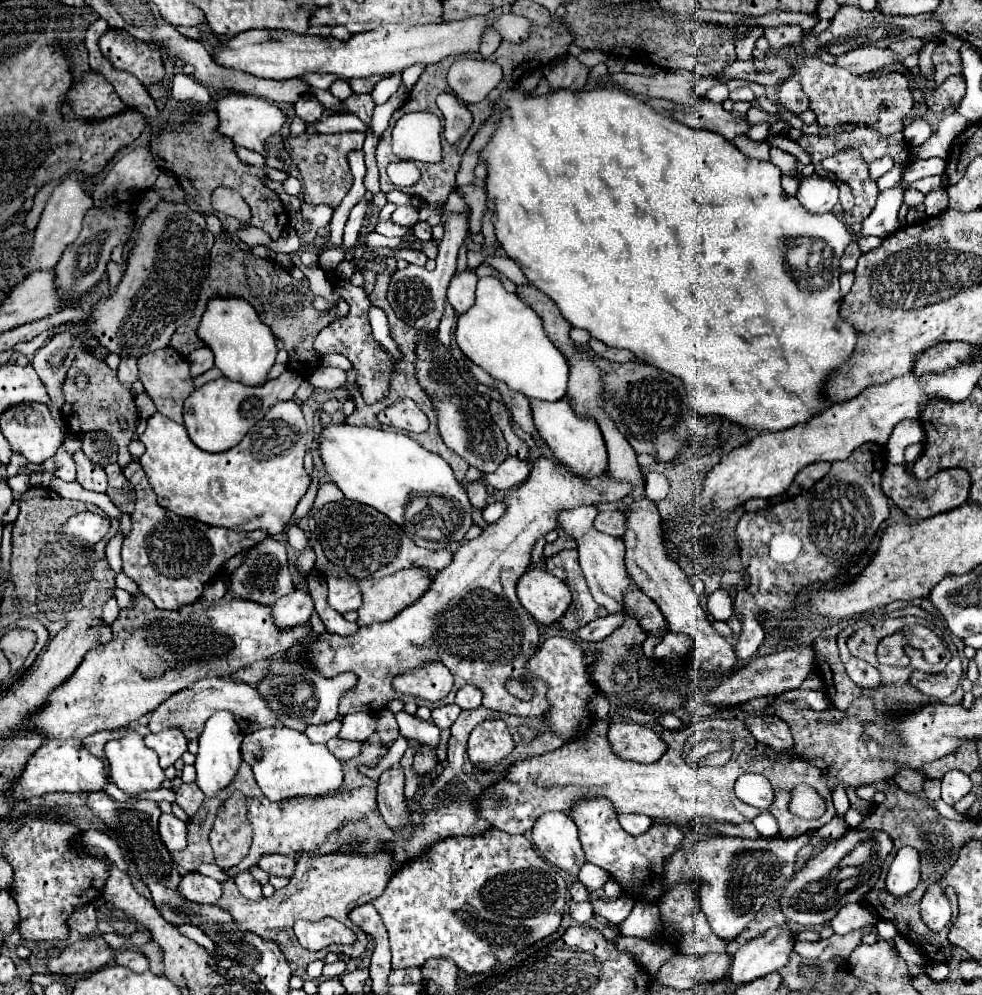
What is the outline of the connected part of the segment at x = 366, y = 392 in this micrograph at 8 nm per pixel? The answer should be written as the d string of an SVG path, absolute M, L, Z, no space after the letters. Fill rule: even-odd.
M345 280L345 282L339 282L339 294L341 294L341 298L345 298L351 304L349 314L319 332L319 336L315 338L315 352L319 352L319 354L337 352L337 354L347 356L351 360L353 368L357 370L357 384L359 384L365 404L375 404L389 394L393 356L389 356L389 352L379 342L375 342L375 338L371 334L371 324L369 324L369 316L367 316L371 302L369 302L367 294L363 292L363 288L353 286L351 282Z

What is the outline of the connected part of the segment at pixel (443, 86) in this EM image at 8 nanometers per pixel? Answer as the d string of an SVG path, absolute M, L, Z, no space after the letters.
M445 58L437 64L431 64L423 70L421 78L417 80L415 88L409 94L409 100L399 108L399 112L415 112L415 110L425 110L425 112L439 112L435 98L443 92L449 92L447 84L447 70L451 66L451 58Z

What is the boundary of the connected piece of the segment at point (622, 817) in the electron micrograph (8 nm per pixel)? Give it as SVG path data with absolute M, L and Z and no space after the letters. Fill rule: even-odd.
M619 814L617 820L619 820L621 828L633 836L647 832L649 826L653 824L653 820L649 816L641 816L641 814Z

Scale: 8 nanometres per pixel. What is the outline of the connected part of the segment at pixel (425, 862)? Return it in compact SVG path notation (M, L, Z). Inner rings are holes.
M491 828L487 830L485 834L481 836L473 836L473 838L467 838L467 836L451 836L449 840L439 840L437 844L433 844L433 848L429 848L429 852L425 852L425 856L417 856L417 860L407 860L397 872L395 876L389 880L385 892L373 900L373 906L375 910L379 912L379 916L383 918L387 930L389 930L389 942L391 942L391 954L393 954L393 960L391 960L391 966L393 970L397 968L407 968L407 966L423 966L429 958L435 958L435 956L443 956L443 958L451 958L459 968L463 968L467 974L481 974L481 972L487 972L491 970L497 960L499 962L507 962L509 958L513 958L519 950L525 950L527 946L531 946L533 942L537 940L543 940L547 938L549 934L553 934L559 924L561 924L561 918L563 918L563 910L565 910L565 894L567 894L567 884L563 880L563 876L559 872L555 872L557 868L547 864L543 858L537 856L537 852L533 850L531 842L521 836L521 834L507 834L507 832L501 832L497 828Z

